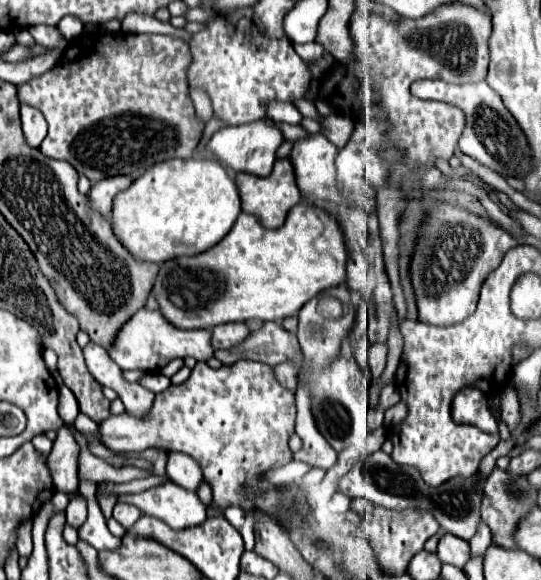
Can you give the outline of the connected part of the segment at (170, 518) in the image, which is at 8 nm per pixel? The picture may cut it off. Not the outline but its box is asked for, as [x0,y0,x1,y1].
[118,481,207,529]

